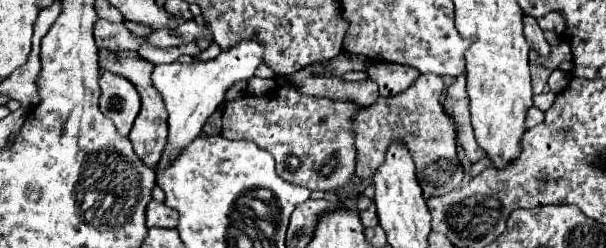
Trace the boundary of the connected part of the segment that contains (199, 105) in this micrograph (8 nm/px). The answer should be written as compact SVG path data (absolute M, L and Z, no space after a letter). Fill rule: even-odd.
M240 40L240 44L232 46L226 52L220 52L214 60L194 60L190 64L172 62L172 64L156 64L152 70L152 84L160 92L164 106L168 110L168 142L162 150L162 158L156 164L156 170L166 170L174 164L176 156L202 132L206 120L218 110L224 102L226 92L232 84L250 80L260 64L264 64L262 56L266 46L258 40Z

